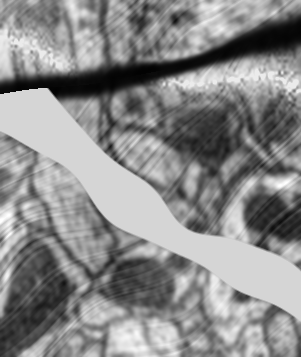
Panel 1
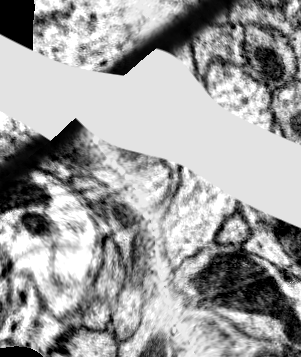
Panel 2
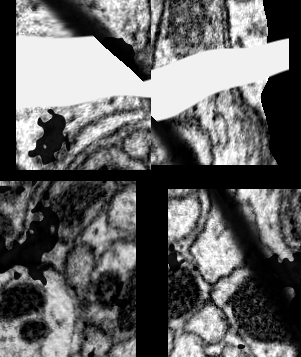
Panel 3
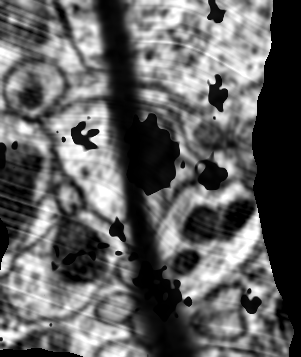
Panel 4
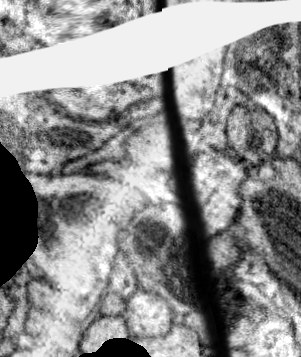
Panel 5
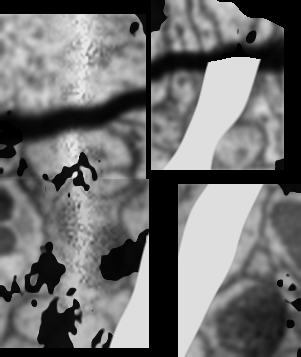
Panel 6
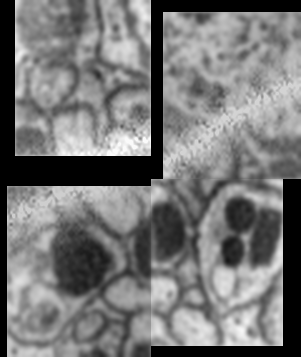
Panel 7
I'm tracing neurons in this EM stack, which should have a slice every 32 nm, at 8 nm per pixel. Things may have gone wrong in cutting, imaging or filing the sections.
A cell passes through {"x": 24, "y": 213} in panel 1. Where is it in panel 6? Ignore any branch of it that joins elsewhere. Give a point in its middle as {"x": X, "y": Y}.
{"x": 259, "y": 267}

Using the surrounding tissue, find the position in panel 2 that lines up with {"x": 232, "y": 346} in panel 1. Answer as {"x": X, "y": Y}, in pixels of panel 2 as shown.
{"x": 51, "y": 311}

